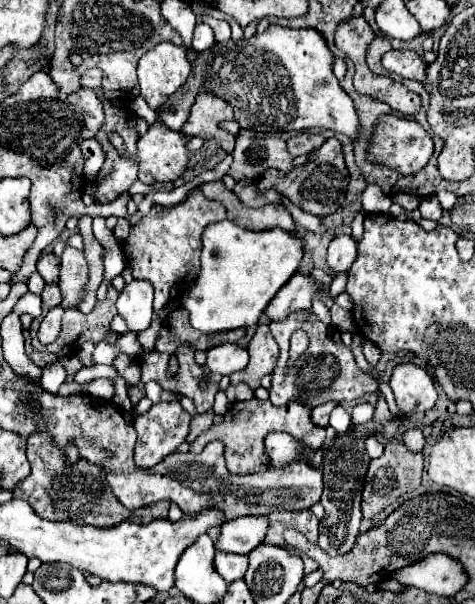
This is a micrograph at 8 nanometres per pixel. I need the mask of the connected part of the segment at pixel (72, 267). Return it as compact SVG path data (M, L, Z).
M66 247L62 253L62 271L60 271L60 291L62 307L76 307L82 301L86 283L88 283L88 261L84 251Z

